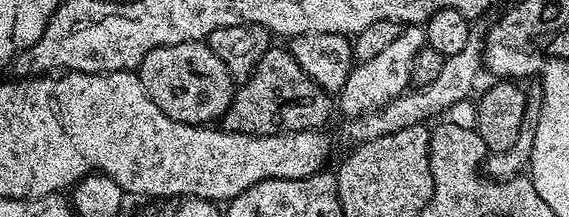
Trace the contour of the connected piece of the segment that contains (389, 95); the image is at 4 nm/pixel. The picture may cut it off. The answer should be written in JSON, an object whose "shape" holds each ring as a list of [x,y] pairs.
{"shape":[[[410,23],[405,26],[400,37],[389,43],[380,55],[355,64],[347,76],[347,82],[340,90],[342,109],[347,113],[346,117],[351,119],[376,112],[378,109],[384,108],[390,101],[396,100],[406,93],[412,85],[411,73],[414,59],[426,44],[425,28],[421,24]]]}

